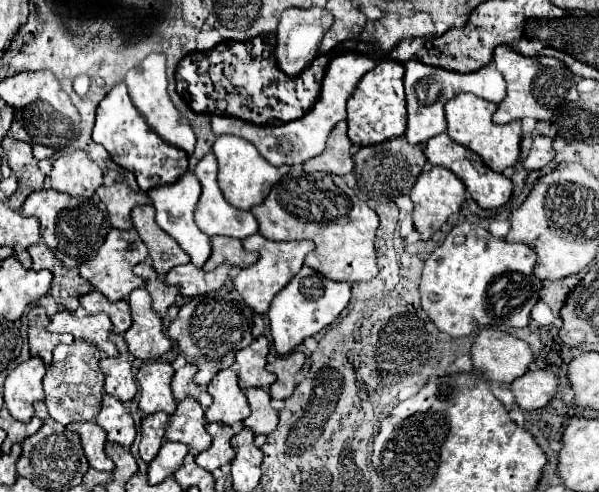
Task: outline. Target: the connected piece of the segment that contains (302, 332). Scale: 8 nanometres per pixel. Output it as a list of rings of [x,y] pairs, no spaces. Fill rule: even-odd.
[[[305,265],[293,277],[293,281],[275,295],[271,309],[267,313],[271,335],[273,335],[273,345],[275,345],[277,353],[281,353],[281,355],[291,353],[307,337],[313,337],[315,333],[319,333],[321,329],[331,325],[341,315],[341,311],[347,307],[349,297],[351,297],[349,283],[327,279],[323,273]]]

